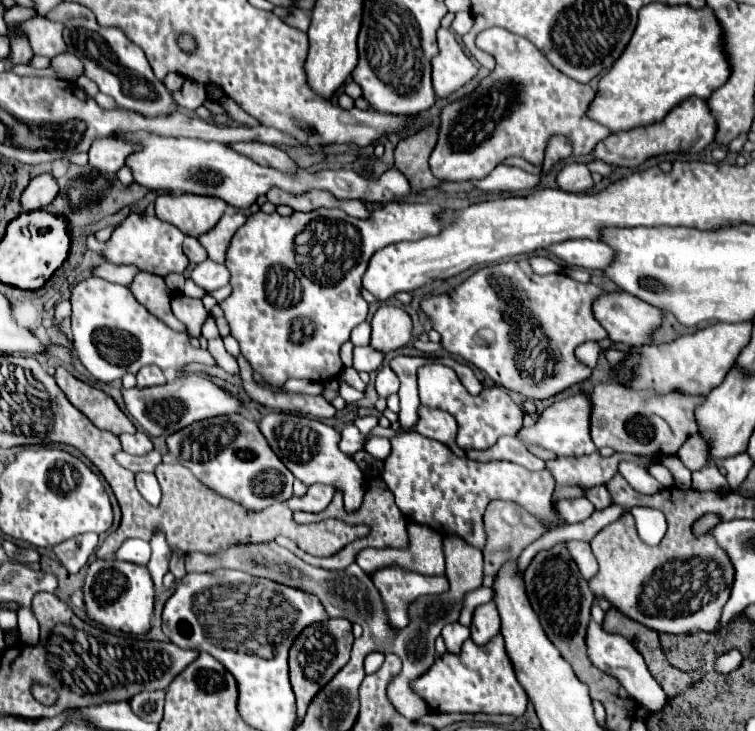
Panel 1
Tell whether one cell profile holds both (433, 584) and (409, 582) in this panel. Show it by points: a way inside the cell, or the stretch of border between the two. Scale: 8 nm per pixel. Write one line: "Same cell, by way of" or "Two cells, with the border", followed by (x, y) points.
Same cell, by way of (422, 585)

